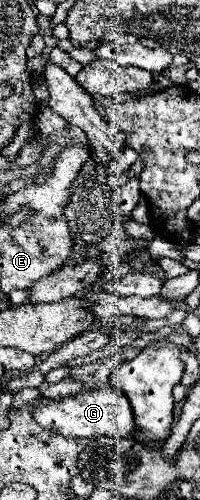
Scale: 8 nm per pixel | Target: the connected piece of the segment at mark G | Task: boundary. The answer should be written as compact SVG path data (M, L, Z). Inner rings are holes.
M106 387L104 391L80 391L76 395L68 395L62 399L48 399L44 403L38 403L32 407L32 417L36 423L44 429L56 431L64 437L130 437L134 435L134 419L132 419L132 407L120 391Z

